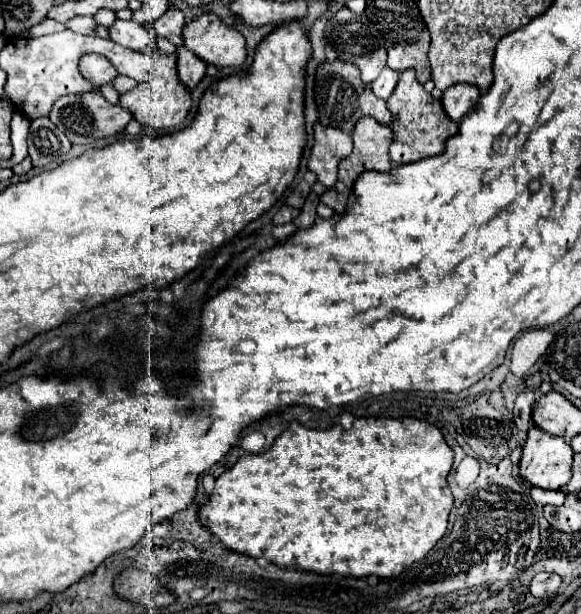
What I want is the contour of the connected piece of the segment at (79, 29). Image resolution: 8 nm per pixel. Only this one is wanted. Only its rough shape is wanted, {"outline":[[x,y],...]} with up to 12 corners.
{"outline":[[75,16],[67,28],[93,36],[97,24],[93,16]]}

